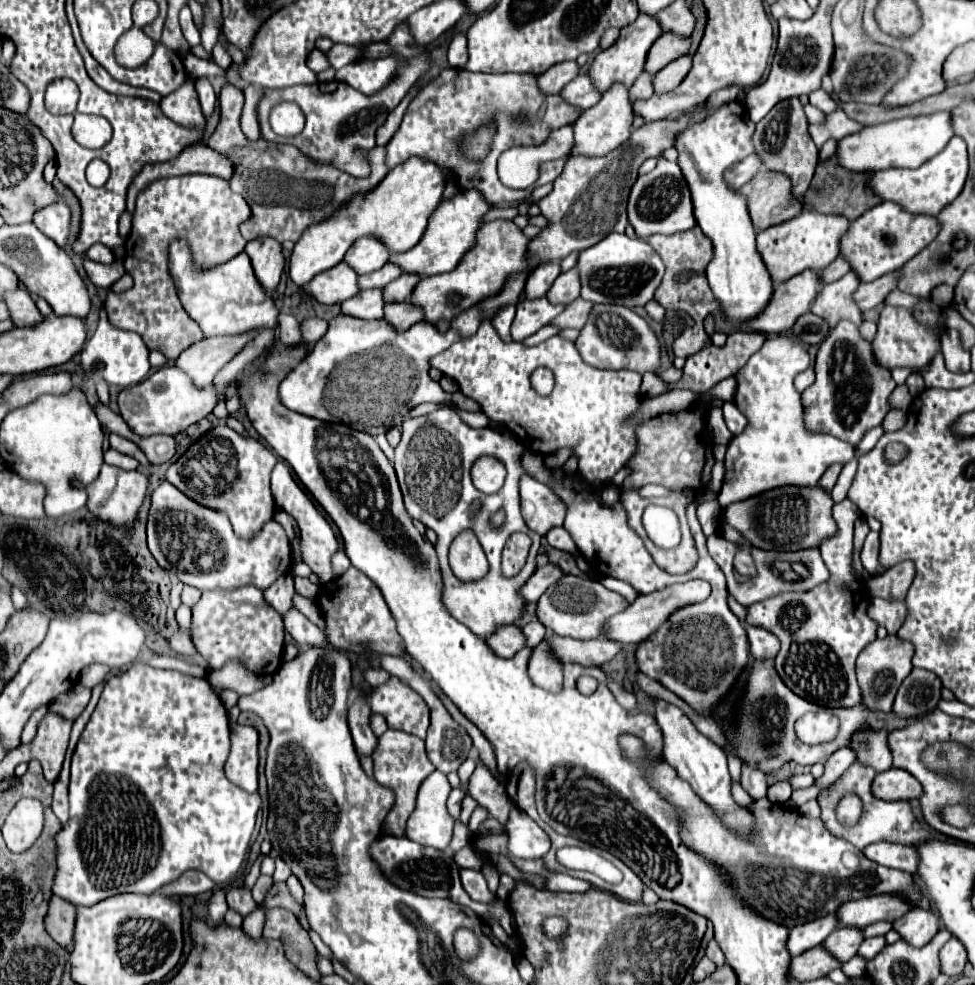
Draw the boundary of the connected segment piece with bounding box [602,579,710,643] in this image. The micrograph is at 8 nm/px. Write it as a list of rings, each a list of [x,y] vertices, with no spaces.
[[[692,579],[680,585],[672,585],[664,591],[650,593],[650,595],[638,595],[632,605],[628,605],[624,611],[612,615],[604,625],[602,625],[602,637],[616,641],[616,643],[640,643],[646,639],[654,629],[658,629],[672,611],[678,607],[684,607],[684,603],[694,603],[694,601],[704,601],[710,595],[710,583],[702,579]]]

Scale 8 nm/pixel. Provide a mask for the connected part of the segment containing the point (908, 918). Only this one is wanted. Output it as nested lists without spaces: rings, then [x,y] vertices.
[[[912,909],[908,911],[902,919],[892,923],[892,929],[898,931],[898,935],[912,947],[922,947],[930,943],[930,939],[938,933],[940,929],[940,919],[938,913],[924,911],[924,909]]]

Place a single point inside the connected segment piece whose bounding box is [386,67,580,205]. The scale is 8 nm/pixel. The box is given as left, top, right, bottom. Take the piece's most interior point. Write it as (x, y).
(449, 104)

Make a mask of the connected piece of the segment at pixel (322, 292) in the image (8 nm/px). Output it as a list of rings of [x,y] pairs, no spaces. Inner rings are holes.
[[[338,263],[336,267],[322,271],[312,281],[302,285],[302,291],[308,297],[316,299],[318,303],[334,305],[354,297],[360,289],[358,289],[358,277],[354,275],[354,271],[350,271],[346,263]]]

